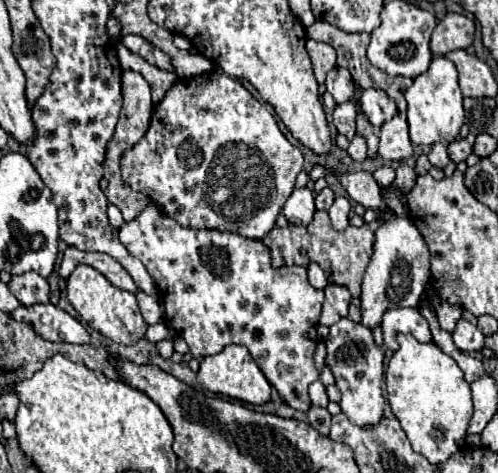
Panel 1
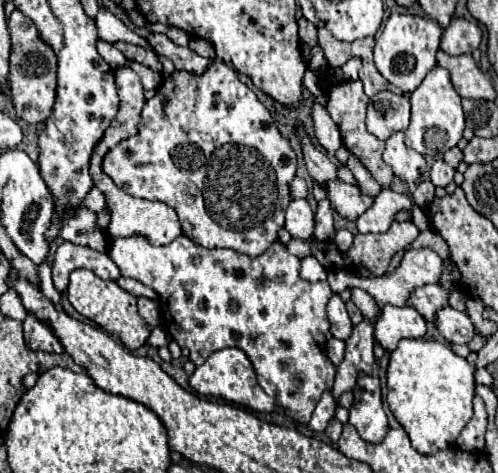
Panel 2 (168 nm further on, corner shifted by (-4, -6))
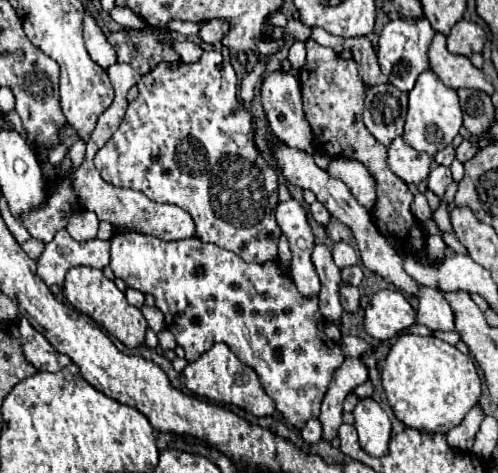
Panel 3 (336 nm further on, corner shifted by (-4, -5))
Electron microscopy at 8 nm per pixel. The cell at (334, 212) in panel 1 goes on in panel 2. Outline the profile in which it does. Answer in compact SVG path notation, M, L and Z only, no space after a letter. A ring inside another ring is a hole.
M336 229L334 243L340 247L340 251L350 249L350 245L352 245L352 233L348 229Z

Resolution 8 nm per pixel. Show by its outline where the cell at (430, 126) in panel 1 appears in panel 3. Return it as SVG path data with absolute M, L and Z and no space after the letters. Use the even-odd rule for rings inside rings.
M432 70L422 72L416 80L416 86L408 94L408 112L406 112L406 124L402 136L406 144L412 146L414 150L422 150L434 156L438 150L452 144L460 128L462 128L462 110L456 92L444 86L444 82L440 82L440 78Z

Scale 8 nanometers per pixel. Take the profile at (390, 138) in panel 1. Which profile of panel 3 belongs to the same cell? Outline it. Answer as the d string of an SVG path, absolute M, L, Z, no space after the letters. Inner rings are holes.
M396 138L388 148L388 166L408 184L420 184L430 172L432 158L424 152L410 148L402 138Z

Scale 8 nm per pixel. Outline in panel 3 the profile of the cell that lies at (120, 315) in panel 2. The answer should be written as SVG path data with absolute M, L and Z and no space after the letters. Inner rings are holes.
M76 266L68 270L66 282L64 282L64 296L78 312L88 314L98 326L102 326L108 334L118 338L126 348L136 348L144 342L144 332L148 324L142 312L126 302L124 292L120 292L116 284L102 274L102 270L90 268L90 266Z

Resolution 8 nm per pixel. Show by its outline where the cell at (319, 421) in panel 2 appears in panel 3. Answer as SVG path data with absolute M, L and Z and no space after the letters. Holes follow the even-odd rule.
M310 420L304 428L302 428L302 440L306 444L316 444L320 438L322 438L322 426L318 420Z

